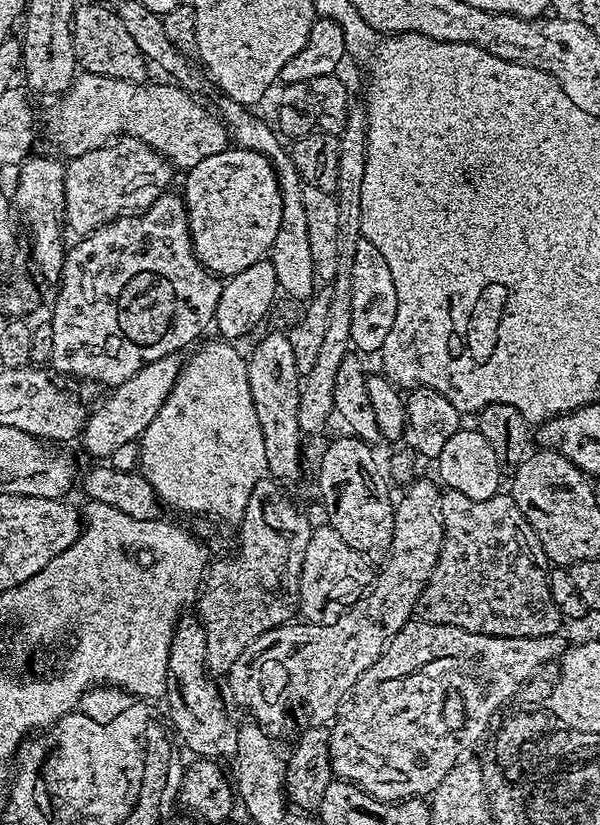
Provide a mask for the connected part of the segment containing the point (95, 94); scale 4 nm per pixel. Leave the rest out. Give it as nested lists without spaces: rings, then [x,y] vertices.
[[[79,73],[71,87],[51,106],[46,118],[60,154],[68,160],[81,157],[122,135],[150,145],[181,170],[224,152],[230,146],[230,133],[223,119],[206,110],[195,93],[174,82],[167,83],[143,84],[109,75]]]

